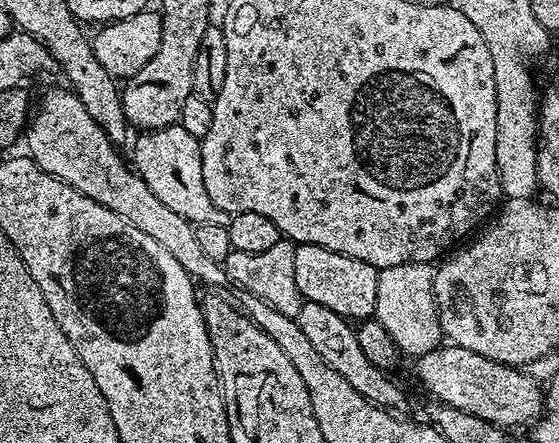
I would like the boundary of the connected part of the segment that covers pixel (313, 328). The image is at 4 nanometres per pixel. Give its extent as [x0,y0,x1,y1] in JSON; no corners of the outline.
[297,301,406,412]

